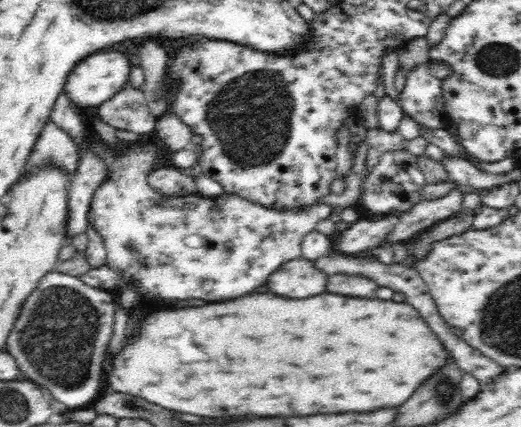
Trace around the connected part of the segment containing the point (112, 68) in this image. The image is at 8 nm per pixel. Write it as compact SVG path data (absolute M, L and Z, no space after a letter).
M120 48L91 54L73 68L69 81L67 81L66 96L78 109L99 107L130 85L131 67L129 55Z

